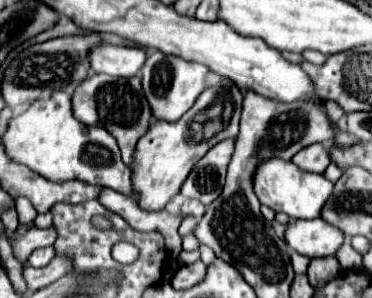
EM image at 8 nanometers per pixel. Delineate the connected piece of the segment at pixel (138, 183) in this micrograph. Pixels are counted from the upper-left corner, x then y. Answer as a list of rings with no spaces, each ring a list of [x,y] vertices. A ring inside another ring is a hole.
[[[220,79],[216,85],[202,91],[196,103],[174,123],[156,121],[150,131],[138,141],[138,167],[132,171],[134,189],[142,195],[138,205],[148,211],[160,211],[180,191],[194,163],[218,141],[238,135],[238,121],[242,113],[244,93],[230,79]]]

